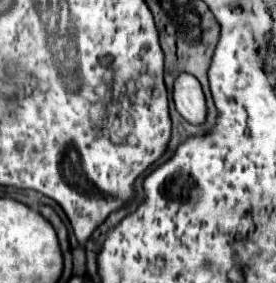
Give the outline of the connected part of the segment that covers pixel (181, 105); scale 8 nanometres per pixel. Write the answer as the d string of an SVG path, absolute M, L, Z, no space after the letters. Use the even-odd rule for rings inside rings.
M179 75L175 81L175 89L173 89L173 99L175 99L175 107L177 111L183 115L185 121L189 121L191 125L203 125L207 119L207 103L205 103L205 95L201 91L199 81L193 75Z

